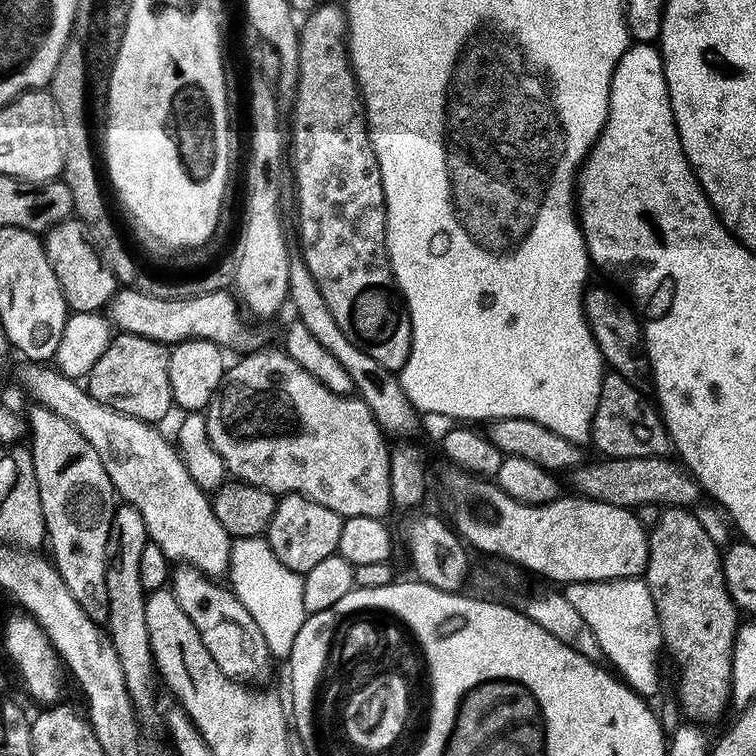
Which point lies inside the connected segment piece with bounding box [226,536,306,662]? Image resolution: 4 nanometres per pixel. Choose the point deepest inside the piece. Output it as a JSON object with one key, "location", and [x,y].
{"location":[273,595]}

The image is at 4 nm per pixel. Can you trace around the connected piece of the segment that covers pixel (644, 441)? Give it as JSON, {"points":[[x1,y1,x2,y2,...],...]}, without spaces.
{"points":[[609,371,605,375,598,398,598,410,594,410,590,437,591,447,596,447,601,457,625,460,669,455,670,441,664,429,664,421,650,400,648,405,647,398,636,388,633,381,622,378,617,372]]}

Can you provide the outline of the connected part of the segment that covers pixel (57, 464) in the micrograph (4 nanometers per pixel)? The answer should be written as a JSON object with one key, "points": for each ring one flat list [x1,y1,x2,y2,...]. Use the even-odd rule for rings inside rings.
{"points":[[32,406,26,424,32,430,30,459,36,475,38,498,42,502,47,547,52,547,51,563,74,594,74,602,91,620,108,619,106,570,108,569,108,539,110,526,118,507,118,493,98,458,98,450,66,418,43,406]]}

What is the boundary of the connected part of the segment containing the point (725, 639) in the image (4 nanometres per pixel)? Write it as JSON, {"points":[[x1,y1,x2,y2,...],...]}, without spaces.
{"points":[[665,507,660,520,649,531,648,562,644,581,659,615,661,641,678,670,679,707,694,722,716,719,731,703,731,672,735,635,740,625,740,610,725,584,723,557,719,545,706,533,693,511]]}

